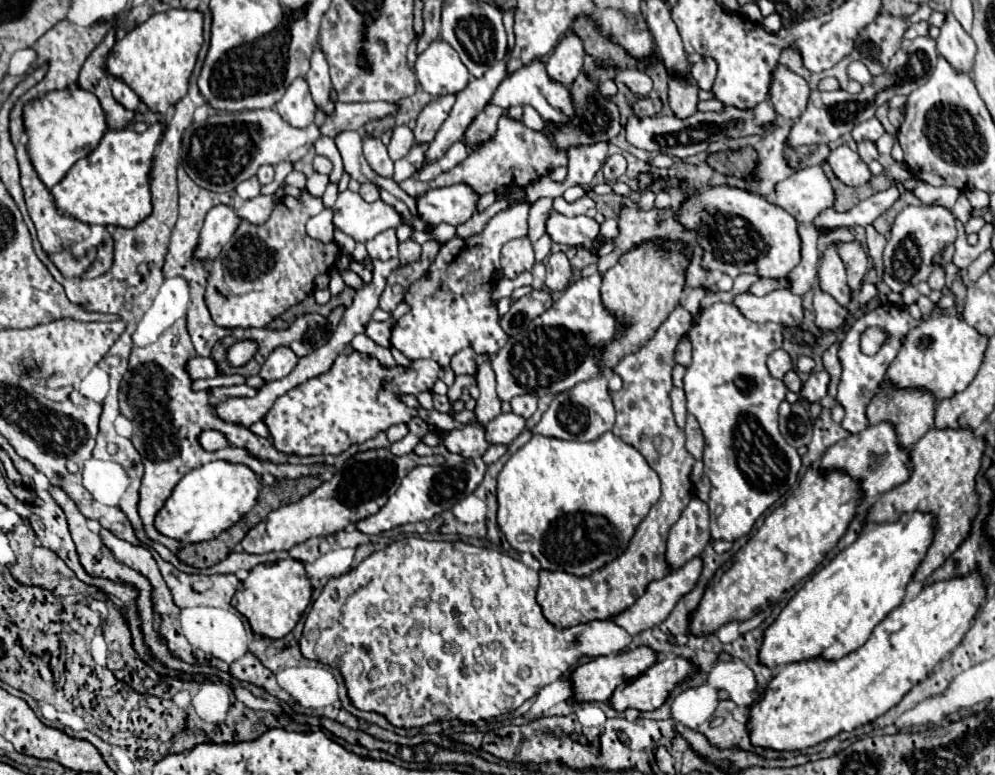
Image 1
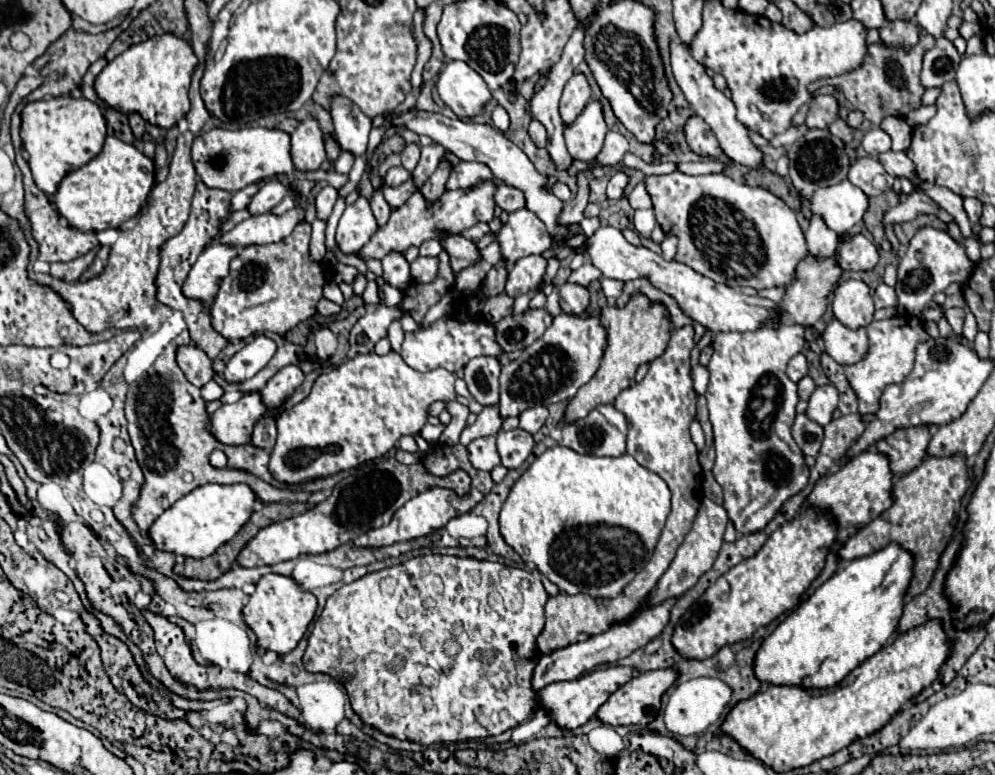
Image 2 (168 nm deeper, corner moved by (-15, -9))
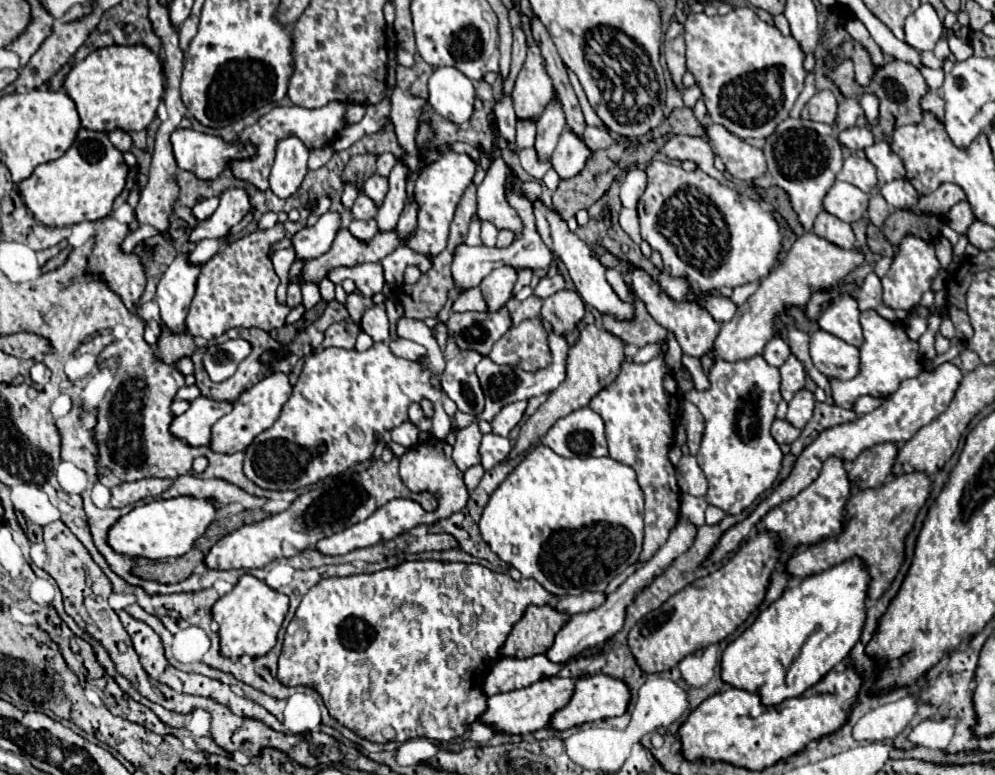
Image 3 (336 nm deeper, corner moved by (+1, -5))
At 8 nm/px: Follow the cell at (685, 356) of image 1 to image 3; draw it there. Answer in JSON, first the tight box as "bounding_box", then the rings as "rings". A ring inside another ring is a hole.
{"bounding_box":[630,266,720,358],"rings":[[[630,266],[630,278],[632,278],[632,286],[636,296],[646,304],[648,314],[660,324],[664,326],[668,332],[674,334],[674,338],[678,340],[680,348],[684,354],[692,356],[692,358],[700,358],[706,350],[712,348],[712,342],[716,340],[718,332],[720,332],[720,324],[712,318],[712,314],[708,314],[700,304],[696,302],[676,302],[670,296],[666,296],[664,292],[660,292],[658,284],[652,280],[652,276],[638,268],[638,266]]]}

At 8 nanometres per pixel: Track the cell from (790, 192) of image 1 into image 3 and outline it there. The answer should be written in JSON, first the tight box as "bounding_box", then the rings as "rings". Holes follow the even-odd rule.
{"bounding_box":[824,182,868,224],"rings":[[[836,182],[824,198],[824,208],[830,214],[836,214],[840,220],[852,224],[866,216],[868,194],[848,182]]]}

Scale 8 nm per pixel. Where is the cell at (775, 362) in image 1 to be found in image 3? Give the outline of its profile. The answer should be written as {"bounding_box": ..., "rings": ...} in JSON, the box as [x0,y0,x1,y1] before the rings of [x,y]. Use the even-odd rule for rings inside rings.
{"bounding_box":[762,338,790,366],"rings":[[[774,338],[770,340],[766,346],[764,346],[764,352],[762,352],[764,360],[770,364],[770,366],[782,366],[786,362],[786,358],[790,356],[790,348],[786,342],[782,342],[780,338]]]}

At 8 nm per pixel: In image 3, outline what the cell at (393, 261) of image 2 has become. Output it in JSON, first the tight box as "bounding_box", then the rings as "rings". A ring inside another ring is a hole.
{"bounding_box":[328,264,384,298],"rings":[[[360,264],[360,266],[340,267],[338,270],[332,270],[332,274],[328,274],[328,278],[332,282],[340,282],[344,278],[350,278],[354,280],[356,284],[356,290],[366,296],[366,298],[372,298],[374,294],[382,292],[382,286],[384,286],[384,274],[382,274],[382,266],[380,264]]]}

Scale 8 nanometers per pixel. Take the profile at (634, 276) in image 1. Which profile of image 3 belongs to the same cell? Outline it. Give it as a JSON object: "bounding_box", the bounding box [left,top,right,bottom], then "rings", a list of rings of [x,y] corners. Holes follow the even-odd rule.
{"bounding_box":[510,326,624,458],"rings":[[[586,326],[580,332],[580,338],[574,344],[574,348],[570,348],[570,352],[568,352],[564,382],[556,390],[552,390],[548,400],[522,424],[516,444],[510,452],[510,458],[524,454],[530,446],[538,444],[538,440],[548,432],[548,428],[558,418],[564,418],[578,408],[584,408],[590,402],[590,398],[594,398],[600,390],[604,390],[608,384],[614,382],[616,374],[620,372],[622,362],[624,362],[624,342],[620,342],[620,338],[608,334],[606,330],[600,330],[598,326]]]}

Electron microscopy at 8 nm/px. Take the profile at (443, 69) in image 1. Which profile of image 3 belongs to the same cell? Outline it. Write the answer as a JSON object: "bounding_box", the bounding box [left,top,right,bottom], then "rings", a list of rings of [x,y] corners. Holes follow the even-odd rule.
{"bounding_box":[430,68,474,124],"rings":[[[436,68],[430,82],[430,106],[446,120],[462,124],[474,112],[474,86],[472,80],[466,78],[456,68]]]}

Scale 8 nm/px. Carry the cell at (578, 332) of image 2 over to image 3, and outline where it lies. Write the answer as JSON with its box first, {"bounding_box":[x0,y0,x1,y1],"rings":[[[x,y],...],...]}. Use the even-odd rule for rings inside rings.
{"bounding_box":[476,332,568,420],"rings":[[[550,332],[548,342],[550,342],[550,350],[552,350],[552,364],[544,370],[538,370],[536,374],[516,370],[514,366],[498,366],[488,356],[482,356],[482,360],[476,366],[476,376],[478,376],[482,390],[484,390],[484,396],[486,396],[486,408],[484,408],[484,414],[480,414],[478,420],[492,420],[506,404],[512,404],[512,402],[518,402],[518,400],[530,400],[532,396],[540,396],[540,394],[548,394],[548,392],[552,392],[560,386],[560,382],[566,376],[568,344],[566,344],[564,336],[556,336],[554,332]]]}

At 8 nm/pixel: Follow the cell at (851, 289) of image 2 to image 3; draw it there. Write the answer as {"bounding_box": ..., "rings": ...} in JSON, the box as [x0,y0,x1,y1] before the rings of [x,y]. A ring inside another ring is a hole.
{"bounding_box":[818,298,864,348],"rings":[[[840,298],[832,302],[818,320],[818,326],[856,348],[860,348],[864,342],[860,328],[860,310],[854,298]]]}

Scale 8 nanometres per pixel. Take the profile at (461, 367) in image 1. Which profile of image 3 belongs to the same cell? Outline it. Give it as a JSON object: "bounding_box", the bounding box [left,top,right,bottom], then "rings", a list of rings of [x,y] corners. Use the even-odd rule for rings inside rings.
{"bounding_box":[442,350,484,416],"rings":[[[474,350],[458,352],[454,358],[446,360],[446,368],[442,372],[442,390],[446,396],[456,402],[460,412],[472,416],[480,416],[484,410],[484,394],[474,372],[480,358],[482,356]]]}

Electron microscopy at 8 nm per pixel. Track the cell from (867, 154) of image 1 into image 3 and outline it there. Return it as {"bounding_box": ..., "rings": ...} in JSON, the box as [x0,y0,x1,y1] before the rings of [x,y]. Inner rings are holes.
{"bounding_box":[866,142,906,184],"rings":[[[874,142],[866,148],[866,158],[876,166],[878,170],[878,182],[886,184],[896,178],[904,178],[906,170],[898,154],[892,152],[890,144],[886,142]]]}

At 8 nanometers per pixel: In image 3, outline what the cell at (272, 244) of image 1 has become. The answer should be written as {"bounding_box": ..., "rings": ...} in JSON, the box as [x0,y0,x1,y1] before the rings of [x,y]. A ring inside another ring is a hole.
{"bounding_box":[186,224,290,340],"rings":[[[276,224],[272,230],[258,230],[246,234],[240,240],[234,240],[226,248],[218,250],[214,258],[210,258],[198,274],[196,294],[192,298],[188,316],[186,316],[186,332],[190,336],[200,336],[204,340],[214,340],[230,328],[262,328],[274,330],[284,326],[284,320],[290,312],[286,304],[278,304],[276,288],[278,276],[268,258],[268,250],[274,242],[284,238],[282,224]]]}

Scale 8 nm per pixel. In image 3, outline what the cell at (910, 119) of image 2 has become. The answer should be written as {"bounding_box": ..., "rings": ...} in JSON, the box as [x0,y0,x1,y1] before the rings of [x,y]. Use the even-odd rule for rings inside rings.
{"bounding_box":[922,92,944,122],"rings":[[[934,92],[926,94],[926,96],[924,96],[924,102],[922,102],[924,110],[930,112],[930,114],[934,114],[940,122],[942,122],[942,118],[944,118],[944,104],[944,100],[942,100],[938,94],[934,94]]]}

